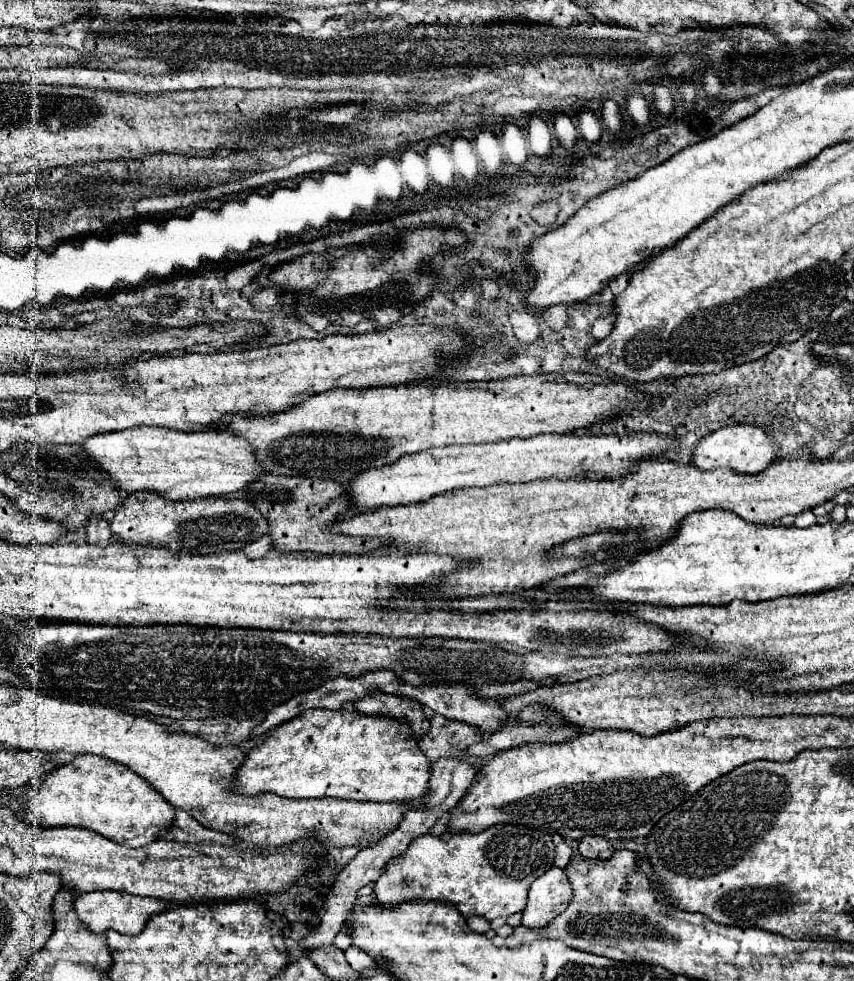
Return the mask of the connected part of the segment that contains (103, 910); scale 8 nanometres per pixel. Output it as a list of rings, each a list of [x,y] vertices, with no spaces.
[[[92,891],[92,893],[82,893],[74,899],[74,911],[78,919],[98,937],[106,937],[108,931],[118,931],[118,933],[130,933],[138,935],[148,917],[166,909],[164,901],[158,901],[154,897],[136,897],[130,893],[120,893],[120,891]]]

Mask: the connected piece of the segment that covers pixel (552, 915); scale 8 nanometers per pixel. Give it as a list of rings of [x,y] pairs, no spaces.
[[[550,867],[528,891],[528,905],[522,911],[522,925],[540,929],[566,911],[572,899],[572,885],[560,867]]]

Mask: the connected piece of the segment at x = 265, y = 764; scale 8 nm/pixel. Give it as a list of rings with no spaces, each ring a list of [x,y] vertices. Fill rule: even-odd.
[[[308,709],[292,721],[286,721],[268,731],[266,741],[252,747],[246,753],[244,763],[234,775],[234,793],[238,795],[260,795],[276,793],[292,799],[356,799],[356,801],[408,801],[422,797],[430,779],[430,761],[420,751],[416,737],[408,725],[402,725],[388,717],[368,717],[358,711],[334,711],[330,709]]]

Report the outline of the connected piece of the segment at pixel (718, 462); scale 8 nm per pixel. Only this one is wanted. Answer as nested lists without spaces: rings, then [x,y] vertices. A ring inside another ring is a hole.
[[[732,425],[702,437],[694,449],[690,463],[702,471],[724,467],[724,469],[734,469],[736,473],[756,475],[762,473],[772,463],[774,457],[778,457],[778,449],[774,447],[772,439],[764,433],[764,429],[752,425]]]

